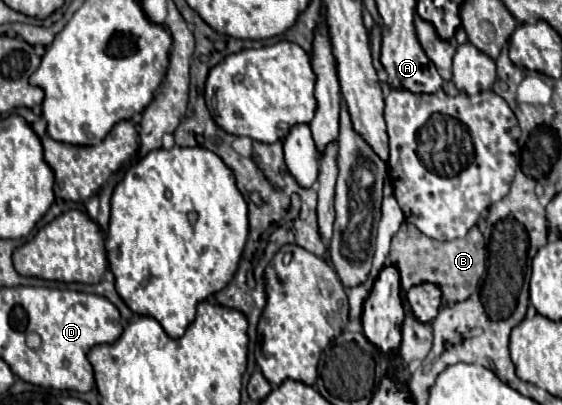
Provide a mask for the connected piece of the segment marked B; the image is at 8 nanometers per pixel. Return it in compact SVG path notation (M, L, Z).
M403 222L399 232L393 236L391 252L389 252L389 266L395 266L401 276L401 292L407 292L413 286L423 282L431 282L441 290L441 306L453 306L455 302L465 302L471 294L477 292L479 280L485 274L485 260L487 260L487 242L479 230L473 226L467 236L455 238L451 242L439 242L427 238L417 226L411 222Z

